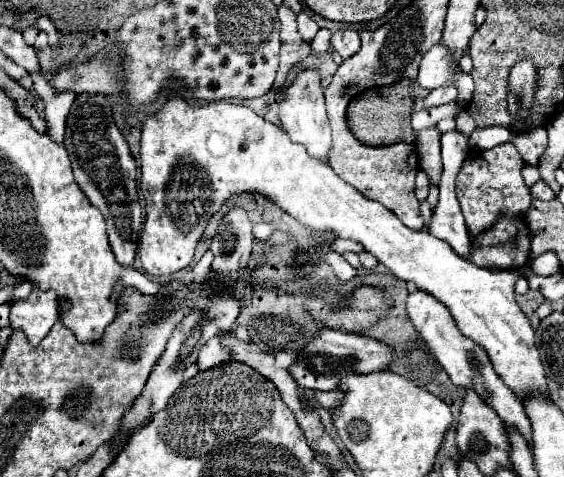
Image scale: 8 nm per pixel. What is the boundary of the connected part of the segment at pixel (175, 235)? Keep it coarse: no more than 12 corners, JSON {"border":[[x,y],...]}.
{"border":[[249,107],[143,121],[143,269],[191,265],[229,197],[363,243],[547,391],[517,271],[405,227]]}

